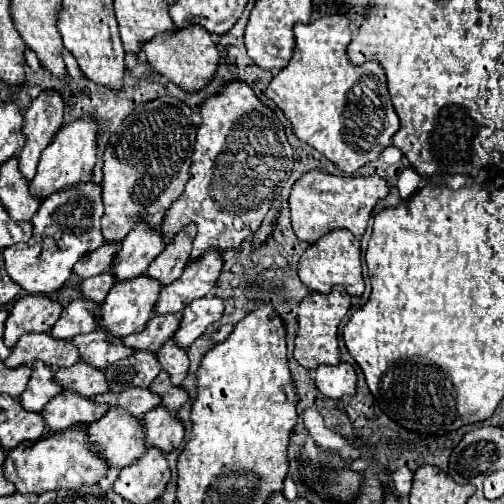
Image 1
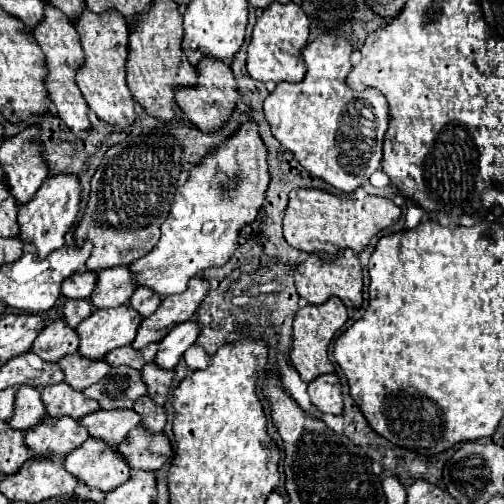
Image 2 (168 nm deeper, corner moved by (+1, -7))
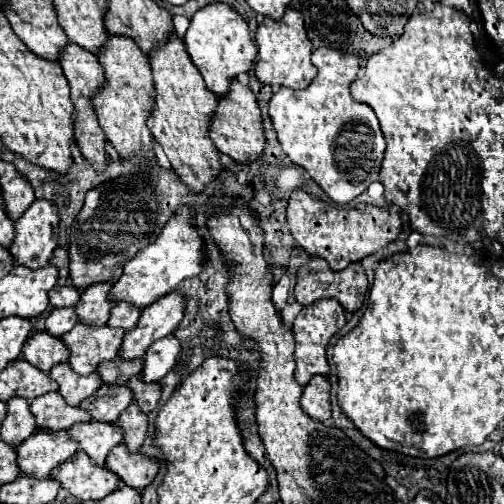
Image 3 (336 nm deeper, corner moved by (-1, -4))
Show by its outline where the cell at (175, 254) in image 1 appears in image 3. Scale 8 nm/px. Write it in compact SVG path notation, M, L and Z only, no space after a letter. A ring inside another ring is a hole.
M117 303L117 305L111 309L111 317L109 317L107 325L111 325L113 329L131 331L131 329L137 325L139 315L141 315L141 309L133 307L133 305L127 305L127 303Z

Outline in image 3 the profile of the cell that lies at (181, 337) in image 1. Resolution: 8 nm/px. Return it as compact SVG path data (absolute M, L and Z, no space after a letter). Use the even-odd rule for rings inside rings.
M173 335L155 341L145 353L141 379L147 383L157 383L159 379L163 379L175 367L179 353L181 353L181 345L179 341L175 341Z

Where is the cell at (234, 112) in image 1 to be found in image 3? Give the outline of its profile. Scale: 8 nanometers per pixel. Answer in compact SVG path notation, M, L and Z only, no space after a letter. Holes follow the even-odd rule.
M181 207L173 215L173 219L163 227L161 235L151 245L141 249L139 255L135 255L135 259L123 265L123 275L117 279L117 283L111 285L109 301L113 303L125 301L143 309L155 303L159 297L167 295L183 279L199 275L203 269L203 241L199 231L191 229L191 223L193 223L193 209Z

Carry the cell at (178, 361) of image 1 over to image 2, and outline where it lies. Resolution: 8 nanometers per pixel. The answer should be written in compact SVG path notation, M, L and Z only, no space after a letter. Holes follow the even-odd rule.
M149 362L143 368L143 380L149 386L149 396L155 400L155 404L163 406L167 402L167 394L171 390L173 376L175 376L175 370L163 370L155 362Z

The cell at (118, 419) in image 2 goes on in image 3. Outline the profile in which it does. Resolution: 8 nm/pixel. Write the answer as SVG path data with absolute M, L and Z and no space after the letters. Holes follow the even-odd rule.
M79 423L73 425L69 431L69 437L77 441L79 451L87 453L91 461L99 467L103 467L107 453L123 441L123 433L115 425L105 423Z

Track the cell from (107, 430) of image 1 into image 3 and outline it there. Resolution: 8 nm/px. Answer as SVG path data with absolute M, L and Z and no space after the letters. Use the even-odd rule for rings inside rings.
M77 451L71 461L57 465L51 477L79 501L99 501L119 487L119 477L105 467L91 465L91 459L83 451Z

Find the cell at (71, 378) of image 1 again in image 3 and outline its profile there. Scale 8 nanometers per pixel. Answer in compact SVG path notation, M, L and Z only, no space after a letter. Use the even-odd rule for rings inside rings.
M47 393L31 401L31 415L35 417L37 427L47 431L63 431L75 423L89 421L87 411L67 405L59 393Z

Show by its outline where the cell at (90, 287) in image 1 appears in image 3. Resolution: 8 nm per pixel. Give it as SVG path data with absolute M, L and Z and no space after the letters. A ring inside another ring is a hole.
M73 307L51 309L49 317L45 319L45 331L51 333L53 337L61 337L69 329L73 329L75 323L77 323L77 315L75 315L75 309Z

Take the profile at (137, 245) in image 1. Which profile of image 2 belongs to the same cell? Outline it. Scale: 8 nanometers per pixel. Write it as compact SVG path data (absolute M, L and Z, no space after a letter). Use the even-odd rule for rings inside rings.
M129 264L119 268L109 268L109 272L99 272L97 288L91 294L95 308L113 308L129 302L129 296L135 292L133 276L129 276Z

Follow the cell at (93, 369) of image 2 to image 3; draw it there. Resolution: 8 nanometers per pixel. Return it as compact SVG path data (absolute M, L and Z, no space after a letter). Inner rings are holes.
M59 363L49 371L49 377L59 383L59 395L67 401L67 405L79 405L85 397L91 397L101 387L99 375L77 375L69 369L67 363Z

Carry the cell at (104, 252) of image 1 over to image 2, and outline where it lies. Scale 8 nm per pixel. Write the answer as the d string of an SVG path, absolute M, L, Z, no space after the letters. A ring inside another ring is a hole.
M75 272L63 282L61 294L67 298L89 298L93 294L97 276L93 272Z

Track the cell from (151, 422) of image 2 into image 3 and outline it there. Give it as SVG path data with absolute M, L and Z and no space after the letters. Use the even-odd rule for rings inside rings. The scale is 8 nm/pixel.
M131 403L115 421L115 425L123 431L123 443L131 453L139 451L147 435L147 415L139 411L135 403Z

